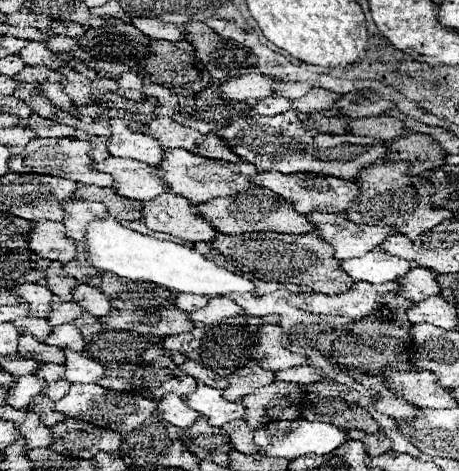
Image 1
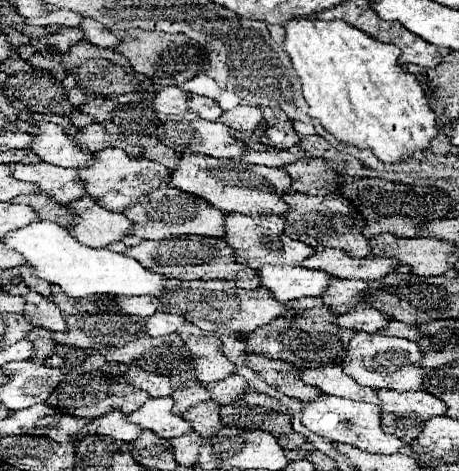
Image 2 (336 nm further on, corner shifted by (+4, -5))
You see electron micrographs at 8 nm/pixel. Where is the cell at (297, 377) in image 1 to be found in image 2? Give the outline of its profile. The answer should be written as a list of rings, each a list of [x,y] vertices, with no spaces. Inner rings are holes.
[[[230,375],[222,381],[214,381],[214,383],[206,383],[206,389],[210,391],[210,399],[214,403],[222,403],[222,405],[230,405],[234,399],[238,399],[242,393],[248,391],[246,381],[238,375]]]

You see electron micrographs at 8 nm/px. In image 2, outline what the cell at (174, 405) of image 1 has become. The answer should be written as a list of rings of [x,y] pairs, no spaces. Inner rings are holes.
[[[110,411],[106,415],[100,415],[92,419],[82,431],[78,431],[78,439],[86,435],[106,435],[118,441],[134,441],[138,437],[140,427],[134,427],[132,423],[126,423],[126,415],[120,411]]]

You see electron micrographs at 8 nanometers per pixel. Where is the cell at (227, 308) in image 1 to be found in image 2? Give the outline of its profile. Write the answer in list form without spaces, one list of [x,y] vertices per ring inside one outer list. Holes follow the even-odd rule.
[[[154,313],[150,317],[144,319],[146,323],[146,333],[150,337],[162,337],[162,335],[170,335],[170,333],[176,333],[184,319],[180,315],[170,315],[170,313]]]

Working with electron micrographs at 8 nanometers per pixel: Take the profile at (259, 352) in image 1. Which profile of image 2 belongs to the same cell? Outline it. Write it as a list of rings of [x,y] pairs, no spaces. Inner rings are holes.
[[[190,337],[184,341],[192,361],[192,377],[198,383],[220,381],[234,373],[234,365],[220,353],[222,343],[218,337]]]

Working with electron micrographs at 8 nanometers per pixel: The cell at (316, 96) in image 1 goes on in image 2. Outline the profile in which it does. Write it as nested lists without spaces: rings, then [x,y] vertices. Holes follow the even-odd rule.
[[[234,107],[224,111],[220,121],[234,131],[252,131],[262,121],[262,113],[256,107]]]

